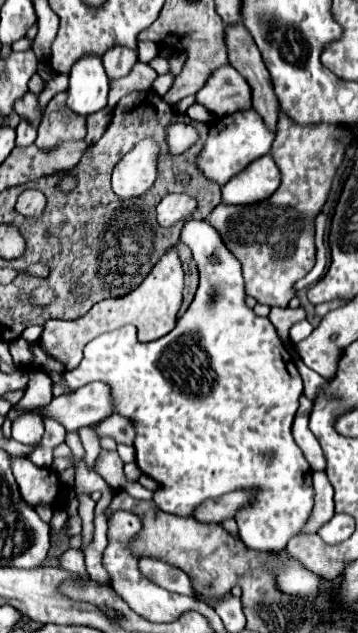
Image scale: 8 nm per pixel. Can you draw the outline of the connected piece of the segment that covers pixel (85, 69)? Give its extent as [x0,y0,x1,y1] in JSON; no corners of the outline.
[67,53,109,115]

